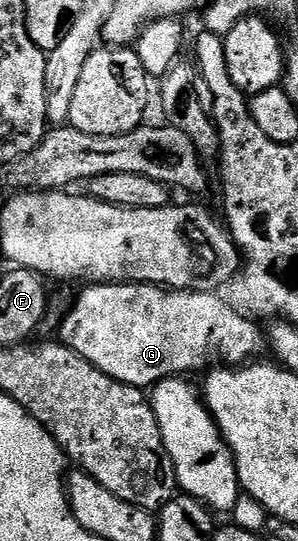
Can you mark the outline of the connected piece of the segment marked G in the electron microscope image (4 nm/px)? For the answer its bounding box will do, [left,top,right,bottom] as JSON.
[60,283,265,390]

